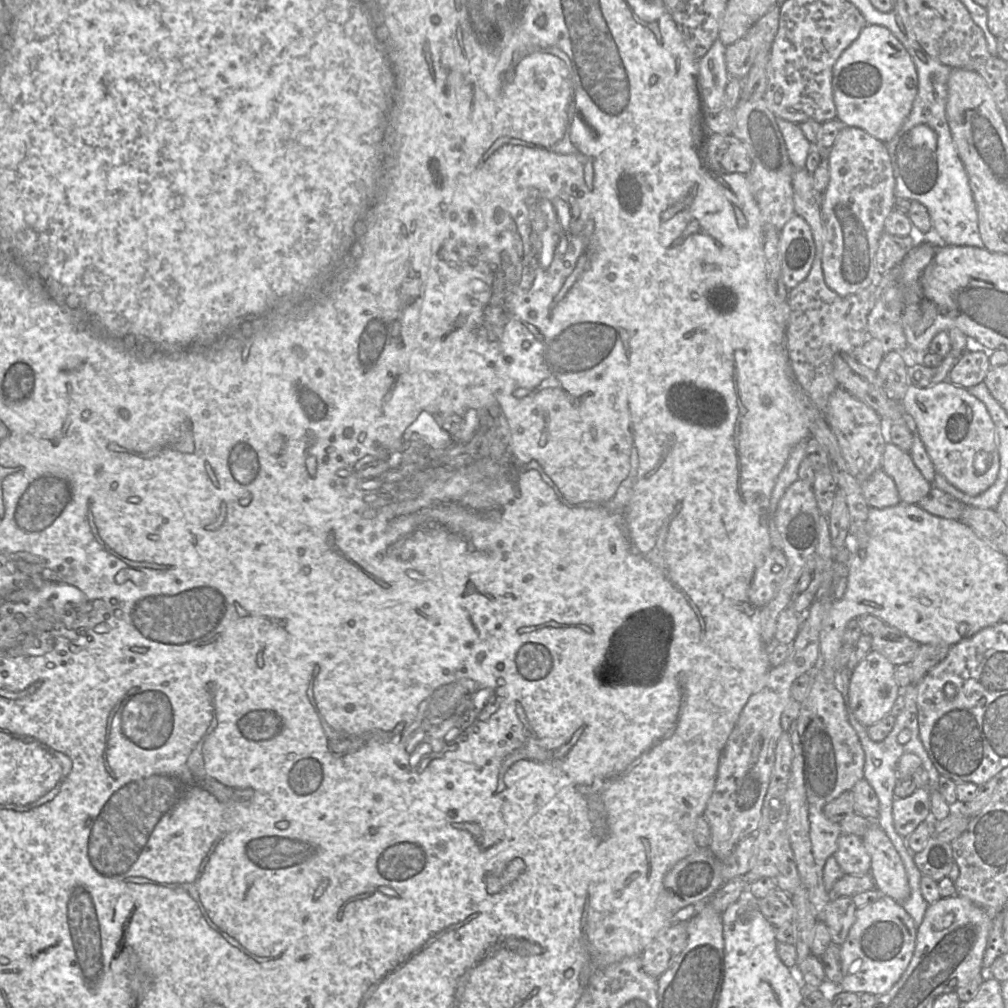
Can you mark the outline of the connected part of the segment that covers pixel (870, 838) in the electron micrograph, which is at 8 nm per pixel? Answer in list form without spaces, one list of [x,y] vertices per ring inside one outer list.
[[[876,821],[862,840],[871,857],[870,875],[876,888],[902,904],[910,895],[910,887],[904,865],[892,842]]]

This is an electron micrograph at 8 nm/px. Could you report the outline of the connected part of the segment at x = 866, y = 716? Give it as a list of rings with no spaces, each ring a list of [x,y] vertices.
[[[871,650],[851,671],[848,689],[849,709],[866,728],[889,714],[900,694],[900,687],[894,678],[894,669],[895,666],[882,654]]]

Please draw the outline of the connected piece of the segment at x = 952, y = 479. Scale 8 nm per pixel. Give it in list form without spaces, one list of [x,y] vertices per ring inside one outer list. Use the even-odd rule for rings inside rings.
[[[948,380],[926,388],[909,385],[901,404],[921,438],[936,473],[941,474],[951,485],[970,496],[978,496],[994,484],[999,472],[995,426],[985,405],[971,395],[968,389],[956,386]]]

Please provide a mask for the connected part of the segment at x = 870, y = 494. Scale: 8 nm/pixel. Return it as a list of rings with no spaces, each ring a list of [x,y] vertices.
[[[881,468],[861,484],[861,490],[870,508],[884,509],[901,502],[895,483]]]

